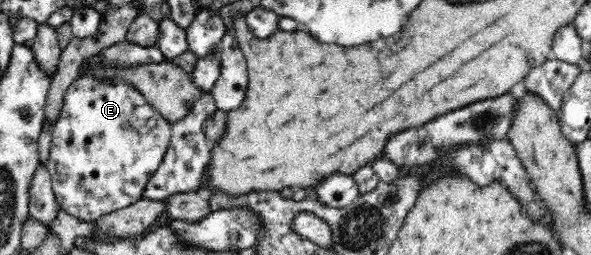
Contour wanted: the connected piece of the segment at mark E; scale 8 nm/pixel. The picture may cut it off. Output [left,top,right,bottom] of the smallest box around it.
[46,75,172,222]

